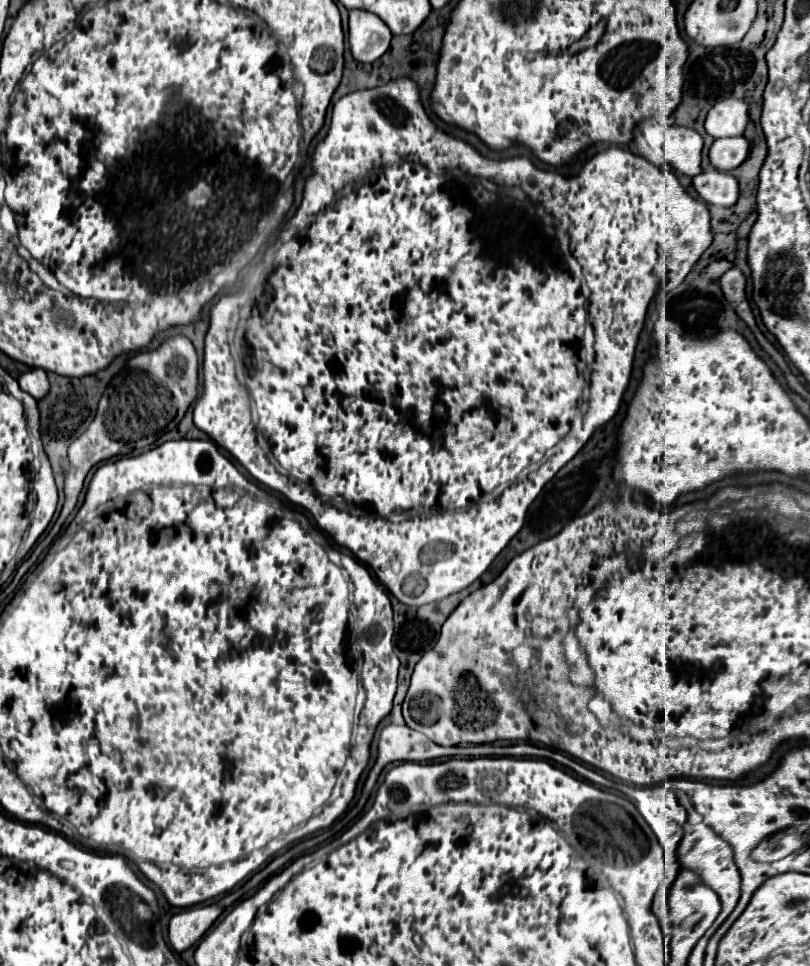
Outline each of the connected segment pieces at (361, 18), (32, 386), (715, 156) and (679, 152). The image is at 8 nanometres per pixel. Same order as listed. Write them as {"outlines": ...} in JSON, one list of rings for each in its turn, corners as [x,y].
{"outlines":[[[[363,10],[349,12],[349,46],[357,62],[371,64],[381,58],[391,42],[393,34],[379,16]]],[[[33,368],[33,370],[27,370],[19,376],[19,386],[21,390],[25,390],[27,394],[31,394],[35,400],[41,400],[47,392],[49,392],[49,380],[47,380],[47,374],[45,370],[41,368]]],[[[743,136],[717,138],[709,148],[709,160],[721,172],[737,168],[747,158],[747,154],[749,154],[749,142]]],[[[669,126],[663,138],[669,164],[683,176],[697,176],[701,172],[703,138],[695,130],[683,126]]]]}

